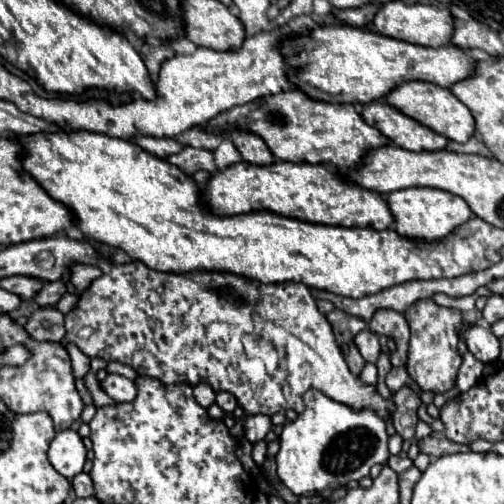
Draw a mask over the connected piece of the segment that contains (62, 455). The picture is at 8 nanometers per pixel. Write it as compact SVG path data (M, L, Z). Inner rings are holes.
M72 429L56 433L48 449L48 461L60 475L64 475L70 481L74 475L82 471L86 461L82 437Z

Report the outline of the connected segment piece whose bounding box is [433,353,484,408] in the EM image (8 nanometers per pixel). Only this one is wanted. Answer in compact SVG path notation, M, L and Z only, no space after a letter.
M466 353L462 359L462 365L458 369L454 388L447 393L435 395L433 403L440 408L448 399L464 393L466 389L470 389L470 385L476 385L478 379L482 377L482 369L484 369L484 363L478 361L472 353Z

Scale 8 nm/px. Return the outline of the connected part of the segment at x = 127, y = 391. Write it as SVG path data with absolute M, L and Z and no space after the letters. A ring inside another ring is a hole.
M108 375L102 383L102 389L118 403L130 403L136 399L136 385L134 381L122 375Z

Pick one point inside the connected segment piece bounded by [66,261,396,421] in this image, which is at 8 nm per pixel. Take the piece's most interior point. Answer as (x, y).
(188, 328)

